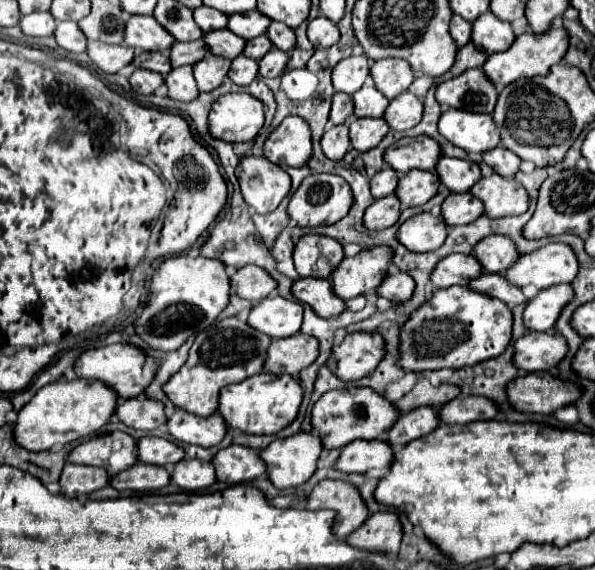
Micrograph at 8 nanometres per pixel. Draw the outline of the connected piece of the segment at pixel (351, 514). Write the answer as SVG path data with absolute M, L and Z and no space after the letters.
M322 480L314 486L306 508L308 510L336 510L338 518L334 522L334 534L344 540L368 518L368 508L360 490L354 484L342 480Z

